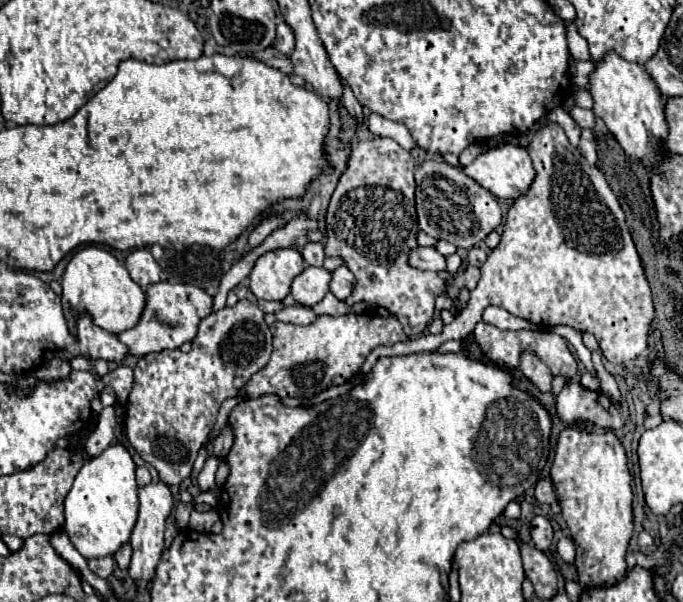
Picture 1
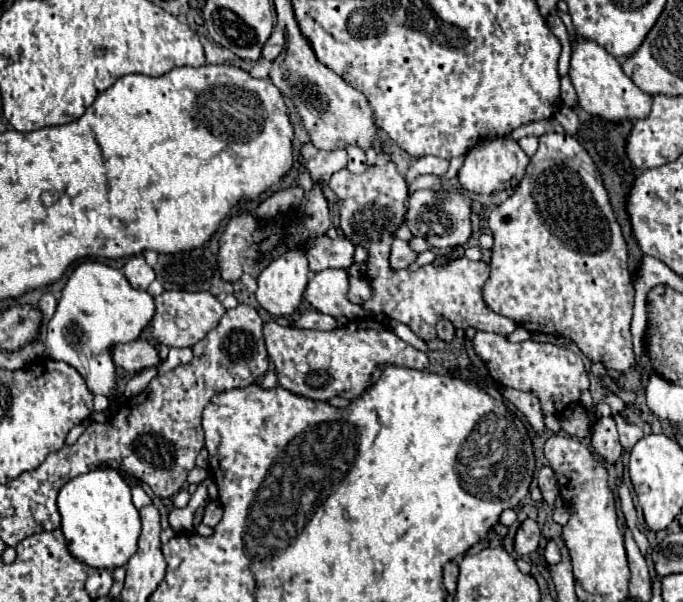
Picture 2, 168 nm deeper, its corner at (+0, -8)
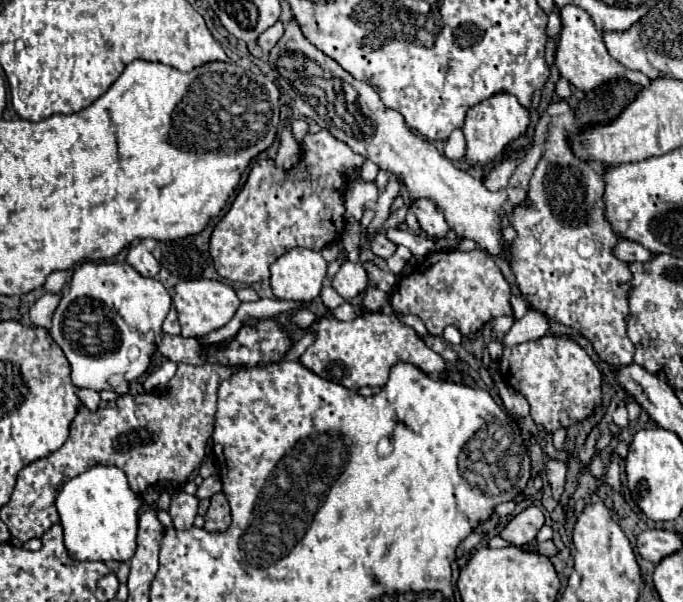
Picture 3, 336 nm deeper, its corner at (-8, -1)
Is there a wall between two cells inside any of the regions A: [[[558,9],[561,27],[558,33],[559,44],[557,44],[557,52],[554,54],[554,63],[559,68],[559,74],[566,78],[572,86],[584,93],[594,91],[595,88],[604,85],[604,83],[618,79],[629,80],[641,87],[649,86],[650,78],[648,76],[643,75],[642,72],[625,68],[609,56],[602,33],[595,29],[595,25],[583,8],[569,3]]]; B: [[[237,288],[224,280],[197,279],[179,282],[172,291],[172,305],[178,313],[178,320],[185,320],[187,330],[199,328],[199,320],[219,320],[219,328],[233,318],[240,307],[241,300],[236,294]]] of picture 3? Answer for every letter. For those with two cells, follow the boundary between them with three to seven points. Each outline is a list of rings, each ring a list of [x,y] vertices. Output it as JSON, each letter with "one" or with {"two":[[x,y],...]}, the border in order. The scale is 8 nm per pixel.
{"A":"one","B":"one"}

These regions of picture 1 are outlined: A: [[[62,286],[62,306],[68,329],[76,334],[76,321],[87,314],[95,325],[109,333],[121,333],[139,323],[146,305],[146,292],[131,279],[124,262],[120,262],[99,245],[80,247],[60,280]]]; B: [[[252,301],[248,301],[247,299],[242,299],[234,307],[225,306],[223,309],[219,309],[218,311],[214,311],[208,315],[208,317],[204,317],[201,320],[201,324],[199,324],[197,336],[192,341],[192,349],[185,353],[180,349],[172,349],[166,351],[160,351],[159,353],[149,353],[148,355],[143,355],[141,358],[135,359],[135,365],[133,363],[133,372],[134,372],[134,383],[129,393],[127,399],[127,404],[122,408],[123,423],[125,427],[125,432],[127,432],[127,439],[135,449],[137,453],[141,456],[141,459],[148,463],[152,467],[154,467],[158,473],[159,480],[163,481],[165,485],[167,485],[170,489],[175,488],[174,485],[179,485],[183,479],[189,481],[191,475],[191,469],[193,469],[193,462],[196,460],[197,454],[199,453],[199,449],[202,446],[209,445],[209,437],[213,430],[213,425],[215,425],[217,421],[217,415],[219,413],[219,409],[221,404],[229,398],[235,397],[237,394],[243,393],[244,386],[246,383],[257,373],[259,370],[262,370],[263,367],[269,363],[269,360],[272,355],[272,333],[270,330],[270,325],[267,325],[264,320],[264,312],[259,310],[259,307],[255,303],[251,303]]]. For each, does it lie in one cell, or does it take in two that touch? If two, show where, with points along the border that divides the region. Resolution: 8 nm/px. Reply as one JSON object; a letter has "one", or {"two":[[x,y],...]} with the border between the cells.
{"A":"one","B":"one"}

